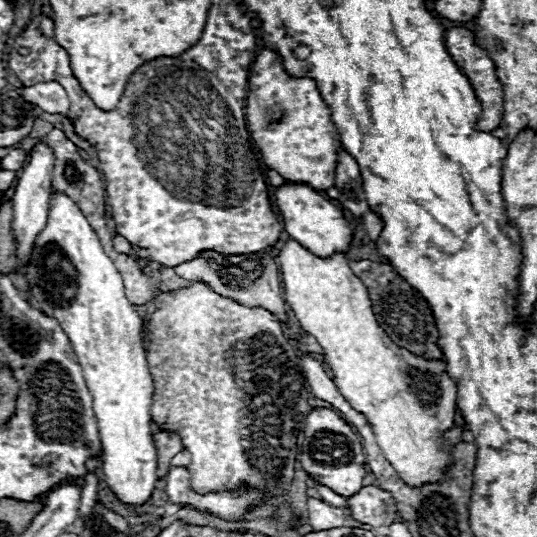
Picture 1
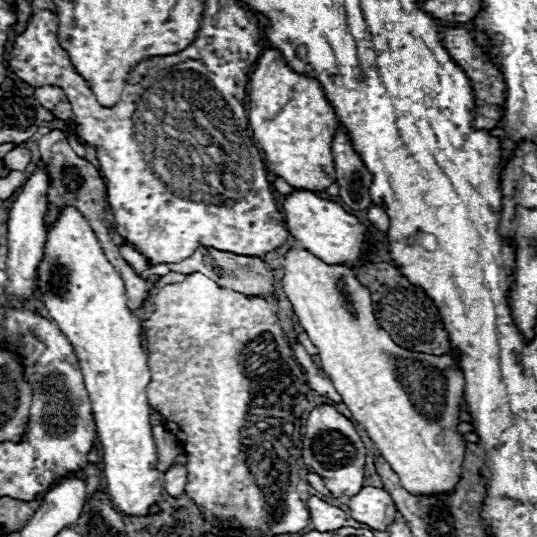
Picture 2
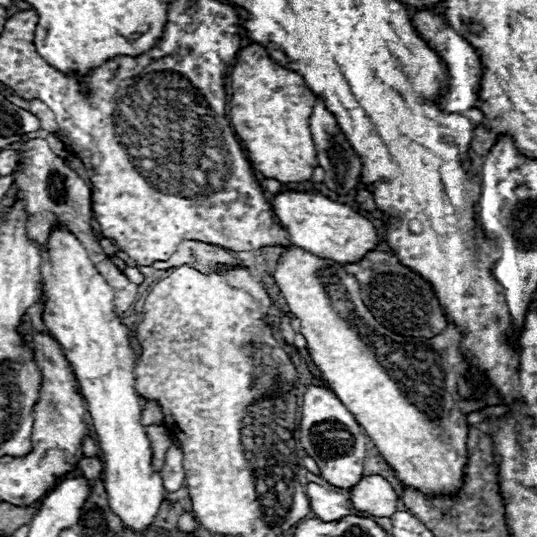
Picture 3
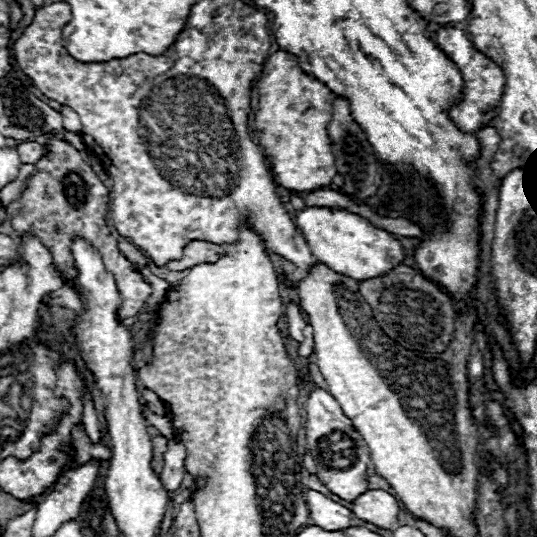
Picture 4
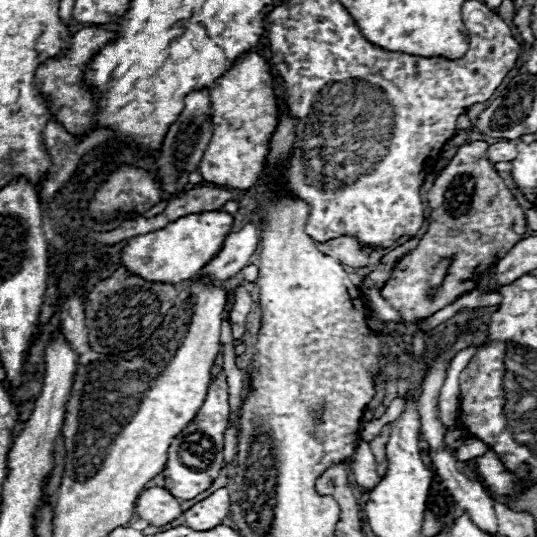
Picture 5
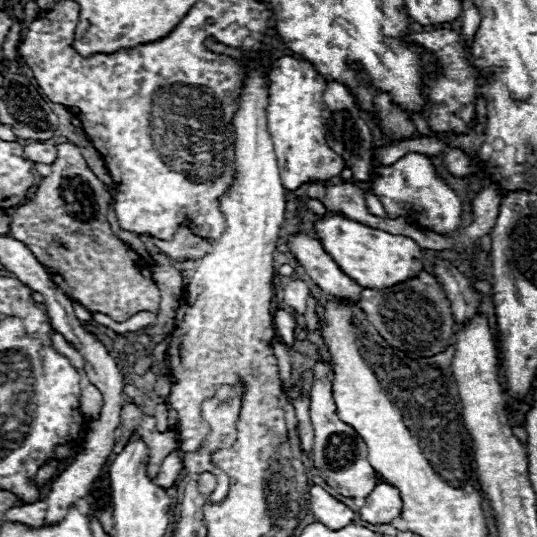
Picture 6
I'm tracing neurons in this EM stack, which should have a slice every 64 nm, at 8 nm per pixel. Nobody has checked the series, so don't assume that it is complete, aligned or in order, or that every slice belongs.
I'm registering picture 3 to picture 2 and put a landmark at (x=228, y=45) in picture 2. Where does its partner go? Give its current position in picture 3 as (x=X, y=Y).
(x=203, y=41)

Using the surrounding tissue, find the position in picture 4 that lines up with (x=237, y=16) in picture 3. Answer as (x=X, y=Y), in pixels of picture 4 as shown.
(x=263, y=22)

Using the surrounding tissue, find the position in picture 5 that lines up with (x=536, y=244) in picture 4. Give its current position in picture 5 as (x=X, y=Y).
(x=0, y=244)

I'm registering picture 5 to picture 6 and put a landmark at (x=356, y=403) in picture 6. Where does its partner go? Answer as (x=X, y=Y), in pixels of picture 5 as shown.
(x=180, y=403)

